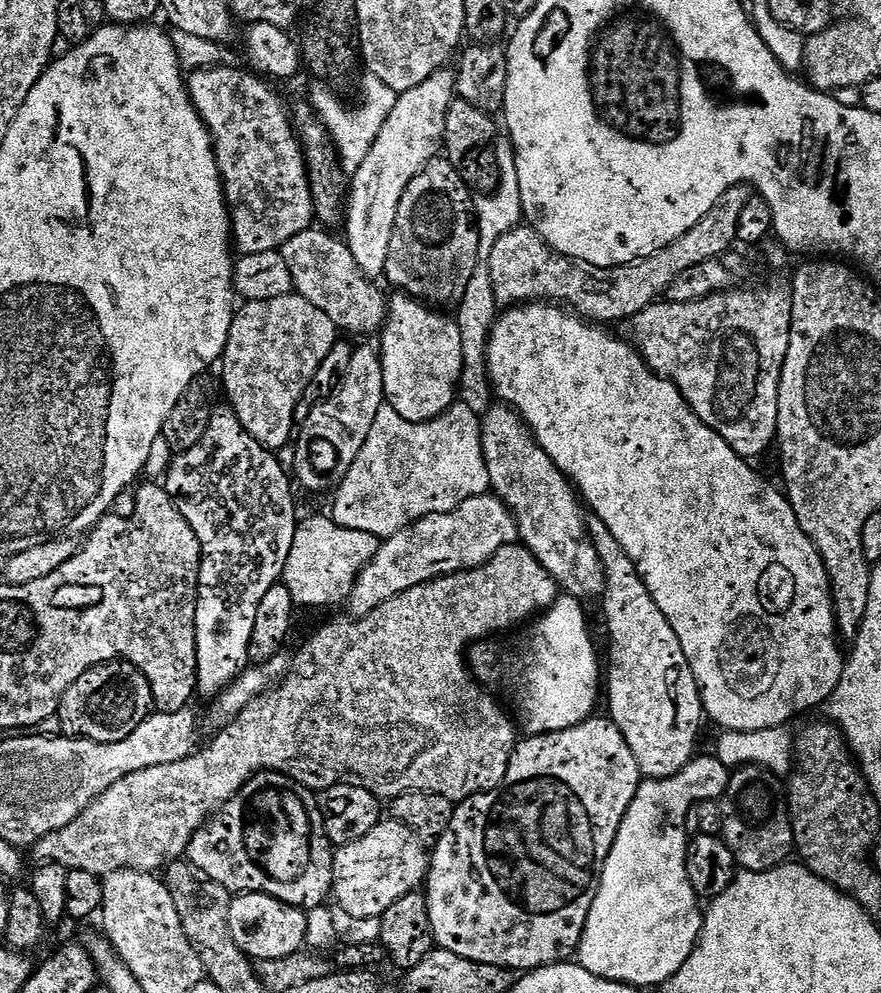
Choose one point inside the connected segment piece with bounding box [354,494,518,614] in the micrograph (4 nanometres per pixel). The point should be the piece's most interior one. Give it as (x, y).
(478, 530)

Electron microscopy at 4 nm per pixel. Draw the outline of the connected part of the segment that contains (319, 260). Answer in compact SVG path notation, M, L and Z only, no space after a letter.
M309 230L298 234L294 238L290 238L290 242L286 242L282 249L284 261L292 275L293 289L295 289L299 296L306 298L306 302L318 306L318 310L322 310L322 314L326 314L326 318L330 318L330 322L334 322L341 333L379 333L386 323L388 314L386 296L383 296L372 285L375 283L364 275L364 271L358 266L358 262L354 262L354 254L343 239L335 240L328 232L316 231Z

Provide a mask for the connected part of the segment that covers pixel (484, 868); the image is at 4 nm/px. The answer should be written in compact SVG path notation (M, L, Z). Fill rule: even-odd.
M589 718L583 720L578 726L567 728L561 732L547 732L544 736L533 736L519 741L518 747L512 753L512 765L508 768L508 780L516 783L504 797L500 804L493 806L489 812L480 812L460 832L456 840L456 853L452 861L445 868L431 873L427 881L429 896L427 898L427 912L430 915L430 932L436 935L441 949L453 952L470 962L489 964L498 968L506 968L517 974L527 973L529 970L544 968L548 964L568 962L577 955L580 940L584 936L584 927L596 898L596 889L600 887L600 875L604 869L606 858L610 854L612 844L616 840L616 832L628 807L634 802L636 791L642 783L642 773L634 754L622 730L611 719L596 720Z

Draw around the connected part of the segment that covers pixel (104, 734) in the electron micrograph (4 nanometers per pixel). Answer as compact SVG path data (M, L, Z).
M113 662L90 669L66 694L60 703L58 721L65 737L93 740L99 744L117 744L126 739L142 722L153 715L152 687L133 664Z

